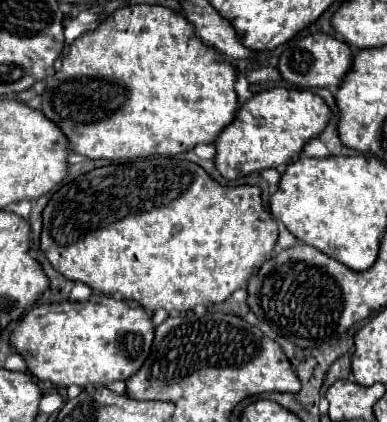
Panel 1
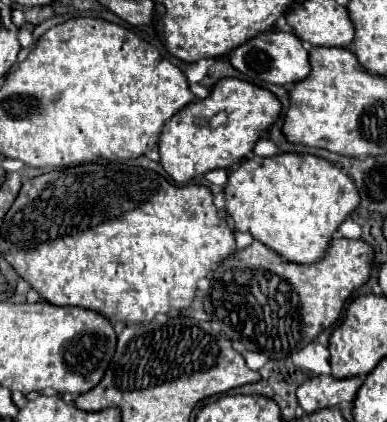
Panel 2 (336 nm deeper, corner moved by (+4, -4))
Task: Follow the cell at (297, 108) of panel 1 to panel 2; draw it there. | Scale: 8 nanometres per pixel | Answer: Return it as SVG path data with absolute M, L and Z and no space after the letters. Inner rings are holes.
M222 78L210 90L208 98L188 104L166 122L158 144L162 156L160 162L164 170L176 180L176 184L186 184L192 178L204 176L216 168L228 170L252 154L256 142L278 120L280 112L282 104L270 90L238 78ZM220 110L226 110L230 114L228 122L226 126L212 130L208 122Z

